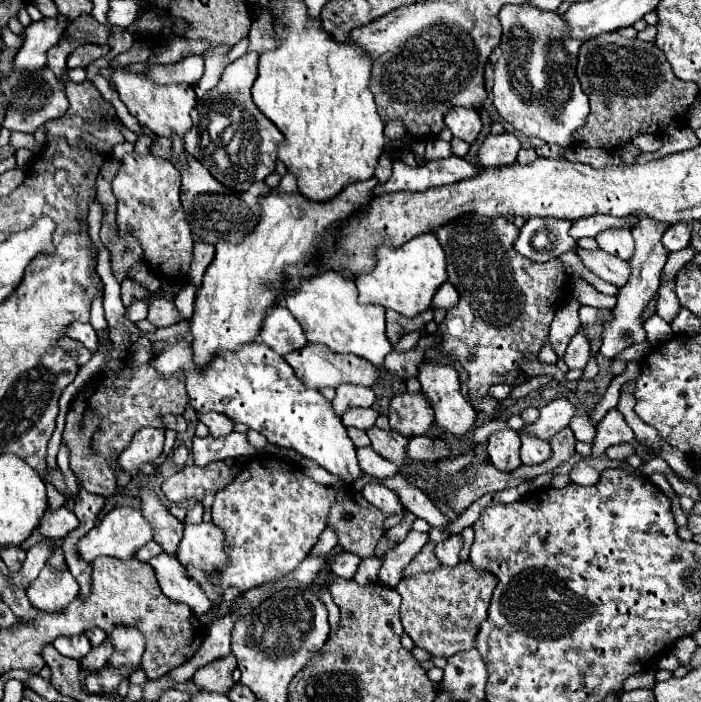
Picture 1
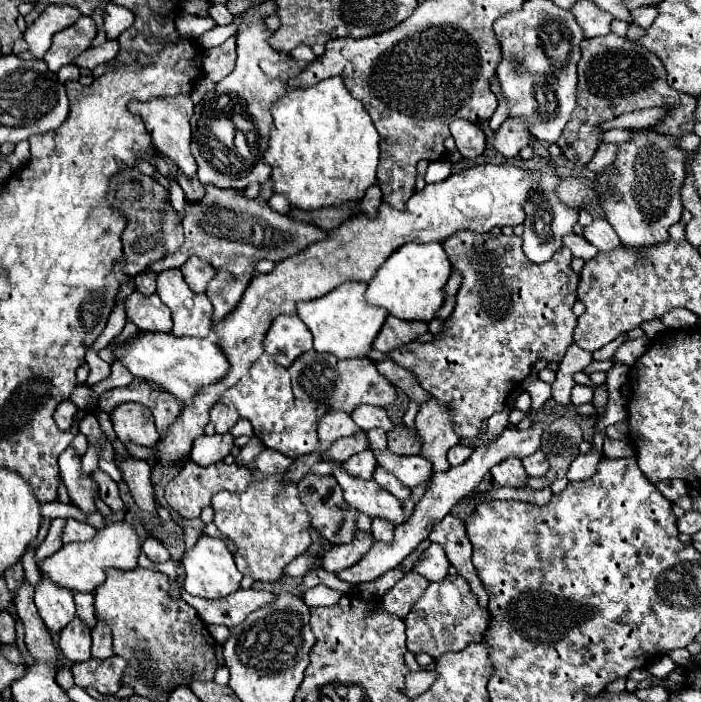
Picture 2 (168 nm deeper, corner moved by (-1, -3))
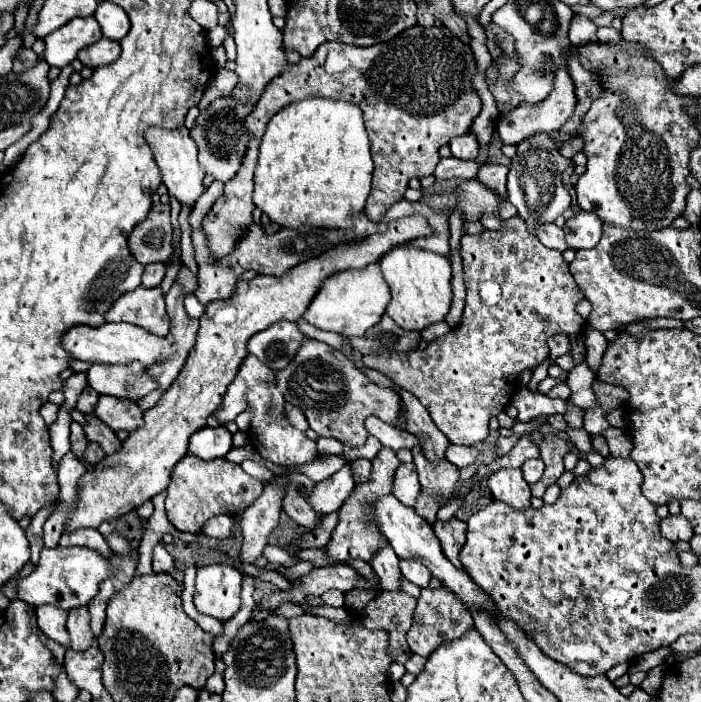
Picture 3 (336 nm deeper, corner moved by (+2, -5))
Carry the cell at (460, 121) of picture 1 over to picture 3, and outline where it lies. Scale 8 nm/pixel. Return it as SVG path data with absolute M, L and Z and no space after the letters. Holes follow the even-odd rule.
M463 134L463 136L457 136L449 142L449 148L451 148L451 156L453 158L459 158L459 160L475 160L477 152L479 152L479 142L473 134Z

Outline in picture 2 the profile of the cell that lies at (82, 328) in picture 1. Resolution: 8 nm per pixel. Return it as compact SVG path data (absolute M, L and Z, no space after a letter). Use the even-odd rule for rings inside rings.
M88 350L88 352L86 352L86 362L88 362L88 366L90 366L90 376L88 376L86 382L88 382L90 386L96 384L96 382L100 382L100 380L104 380L104 378L108 378L108 374L110 374L110 364L104 362L96 352Z

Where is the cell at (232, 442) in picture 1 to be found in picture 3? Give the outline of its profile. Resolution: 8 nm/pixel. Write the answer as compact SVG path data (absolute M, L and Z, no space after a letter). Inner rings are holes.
M203 426L189 440L189 452L195 454L195 456L199 456L199 458L203 458L203 460L221 458L231 448L233 448L233 444L231 444L231 432L225 426L217 426L217 428Z

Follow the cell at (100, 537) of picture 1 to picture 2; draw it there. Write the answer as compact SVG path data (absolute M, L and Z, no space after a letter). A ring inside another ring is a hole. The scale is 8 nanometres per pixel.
M110 522L96 536L88 542L72 542L64 544L54 556L46 558L40 564L40 572L48 574L58 586L68 590L80 592L94 592L104 582L106 568L120 568L120 570L134 570L140 554L140 536L138 532L126 522Z

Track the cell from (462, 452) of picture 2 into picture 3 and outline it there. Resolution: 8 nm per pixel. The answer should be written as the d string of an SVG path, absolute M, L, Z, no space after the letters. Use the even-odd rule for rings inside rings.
M449 446L447 460L457 468L465 468L477 460L477 454L481 452L475 446Z

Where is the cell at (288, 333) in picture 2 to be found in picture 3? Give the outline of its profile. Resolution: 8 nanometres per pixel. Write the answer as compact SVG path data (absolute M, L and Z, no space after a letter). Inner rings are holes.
M283 320L259 334L253 334L247 342L247 350L271 370L283 370L299 350L301 340L303 334L297 330L297 324Z

